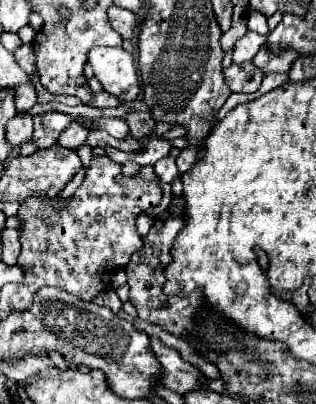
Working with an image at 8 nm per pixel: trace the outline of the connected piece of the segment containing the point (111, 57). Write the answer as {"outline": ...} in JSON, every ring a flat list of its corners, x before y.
{"outline":[[92,47,88,63,102,89,120,101,134,101,140,93,134,57,124,47]]}

